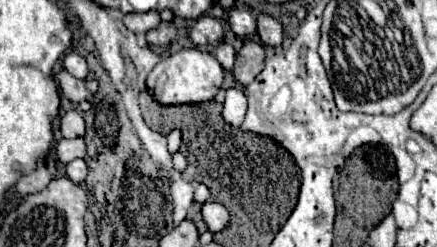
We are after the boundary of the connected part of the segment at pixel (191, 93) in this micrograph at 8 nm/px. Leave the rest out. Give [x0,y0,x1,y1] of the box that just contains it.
[146,49,224,105]

